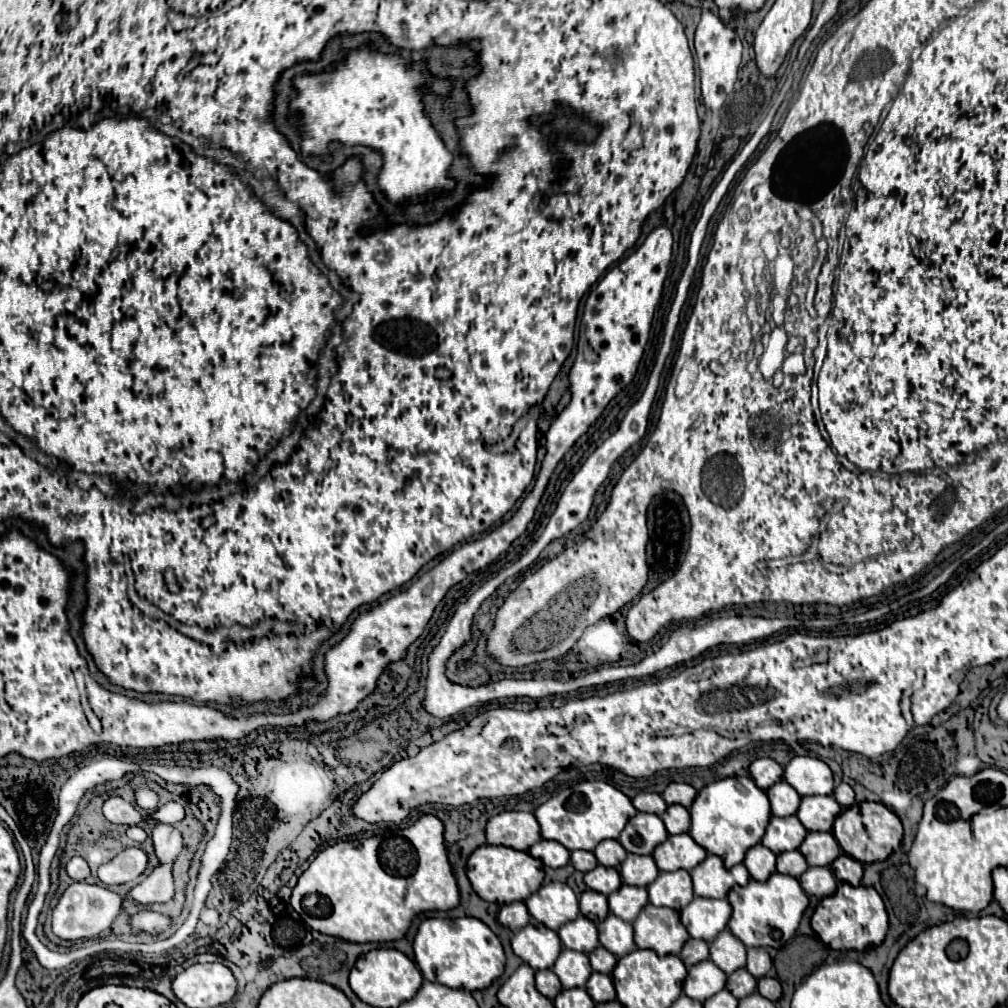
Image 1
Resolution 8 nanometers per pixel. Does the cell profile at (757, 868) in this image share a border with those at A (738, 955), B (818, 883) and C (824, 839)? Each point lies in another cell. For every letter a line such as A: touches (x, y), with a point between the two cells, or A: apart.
A: apart
B: apart
C: apart

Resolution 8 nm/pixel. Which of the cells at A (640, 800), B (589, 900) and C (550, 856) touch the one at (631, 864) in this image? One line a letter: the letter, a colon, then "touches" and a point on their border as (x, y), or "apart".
A: apart
B: apart
C: apart

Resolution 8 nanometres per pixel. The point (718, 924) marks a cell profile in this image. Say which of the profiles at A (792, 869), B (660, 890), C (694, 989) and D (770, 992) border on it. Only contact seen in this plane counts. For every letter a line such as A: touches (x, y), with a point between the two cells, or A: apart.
A: apart
B: touches (687, 904)
C: apart
D: apart

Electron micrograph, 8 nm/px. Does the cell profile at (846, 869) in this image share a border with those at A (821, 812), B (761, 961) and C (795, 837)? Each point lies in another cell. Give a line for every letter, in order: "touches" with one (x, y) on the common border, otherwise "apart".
A: apart
B: apart
C: apart

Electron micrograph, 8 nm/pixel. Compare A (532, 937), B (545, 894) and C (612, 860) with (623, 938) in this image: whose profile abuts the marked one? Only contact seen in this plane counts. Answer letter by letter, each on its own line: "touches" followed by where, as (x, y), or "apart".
A: apart
B: apart
C: apart

